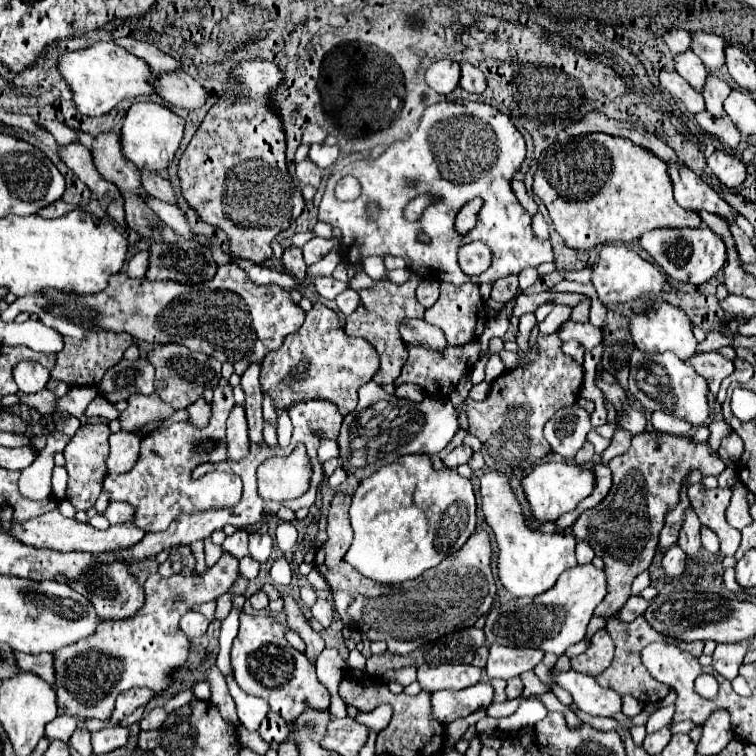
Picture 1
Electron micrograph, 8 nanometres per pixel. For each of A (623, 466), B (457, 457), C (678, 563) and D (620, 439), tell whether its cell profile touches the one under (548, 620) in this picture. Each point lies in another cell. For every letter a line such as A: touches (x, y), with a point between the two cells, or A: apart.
A: touches (606, 593)
B: apart
C: apart
D: apart

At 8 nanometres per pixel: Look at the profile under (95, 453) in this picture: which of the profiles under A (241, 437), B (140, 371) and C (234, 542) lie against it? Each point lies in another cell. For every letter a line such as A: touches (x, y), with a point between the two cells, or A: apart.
A: apart
B: apart
C: apart

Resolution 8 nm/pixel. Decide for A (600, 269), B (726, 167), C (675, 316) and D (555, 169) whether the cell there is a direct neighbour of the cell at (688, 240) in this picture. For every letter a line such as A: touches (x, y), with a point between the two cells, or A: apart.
A: touches (659, 268)
B: apart
C: apart
D: touches (669, 227)

